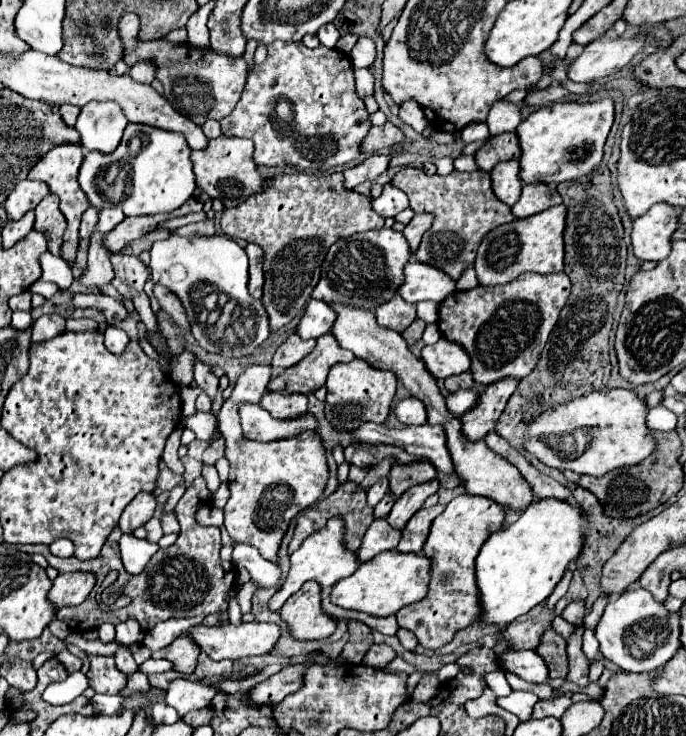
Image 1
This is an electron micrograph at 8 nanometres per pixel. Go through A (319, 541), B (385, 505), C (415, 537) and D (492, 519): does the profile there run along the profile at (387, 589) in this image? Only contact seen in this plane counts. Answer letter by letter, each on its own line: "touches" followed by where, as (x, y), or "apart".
A: touches (348, 575)
B: apart
C: touches (407, 552)
D: touches (428, 583)

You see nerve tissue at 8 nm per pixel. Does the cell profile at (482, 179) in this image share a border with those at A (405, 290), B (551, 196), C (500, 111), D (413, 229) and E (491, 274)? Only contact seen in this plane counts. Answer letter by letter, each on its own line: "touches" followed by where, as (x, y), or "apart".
A: touches (435, 266)
B: touches (512, 212)
C: apart
D: touches (429, 226)
E: touches (484, 236)

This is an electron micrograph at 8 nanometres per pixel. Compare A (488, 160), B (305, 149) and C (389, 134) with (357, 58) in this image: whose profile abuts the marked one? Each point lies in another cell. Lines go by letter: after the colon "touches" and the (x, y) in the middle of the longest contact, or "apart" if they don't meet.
A: apart
B: touches (350, 61)
C: apart

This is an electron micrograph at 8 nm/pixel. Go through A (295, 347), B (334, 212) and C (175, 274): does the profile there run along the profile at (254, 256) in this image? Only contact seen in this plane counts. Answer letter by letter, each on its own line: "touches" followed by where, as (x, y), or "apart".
A: apart
B: touches (262, 265)
C: touches (248, 277)

